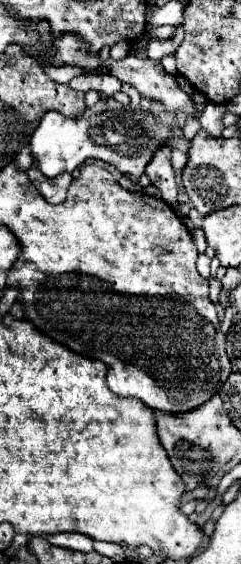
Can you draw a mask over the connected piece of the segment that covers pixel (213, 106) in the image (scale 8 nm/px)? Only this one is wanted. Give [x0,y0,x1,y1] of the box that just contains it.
[199,103,225,137]

